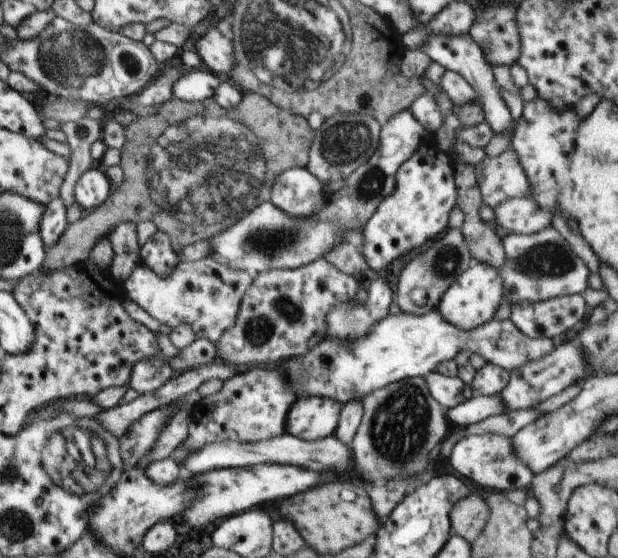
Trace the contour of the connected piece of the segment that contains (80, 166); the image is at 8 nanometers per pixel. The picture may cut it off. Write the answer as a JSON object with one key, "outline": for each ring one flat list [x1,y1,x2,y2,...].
{"outline":[[85,117,74,122,63,122,60,130,66,135,66,144,70,147,70,166,60,189,60,198,68,207,74,201,74,189,77,180,91,167,92,158,89,149,102,137,102,123]]}

